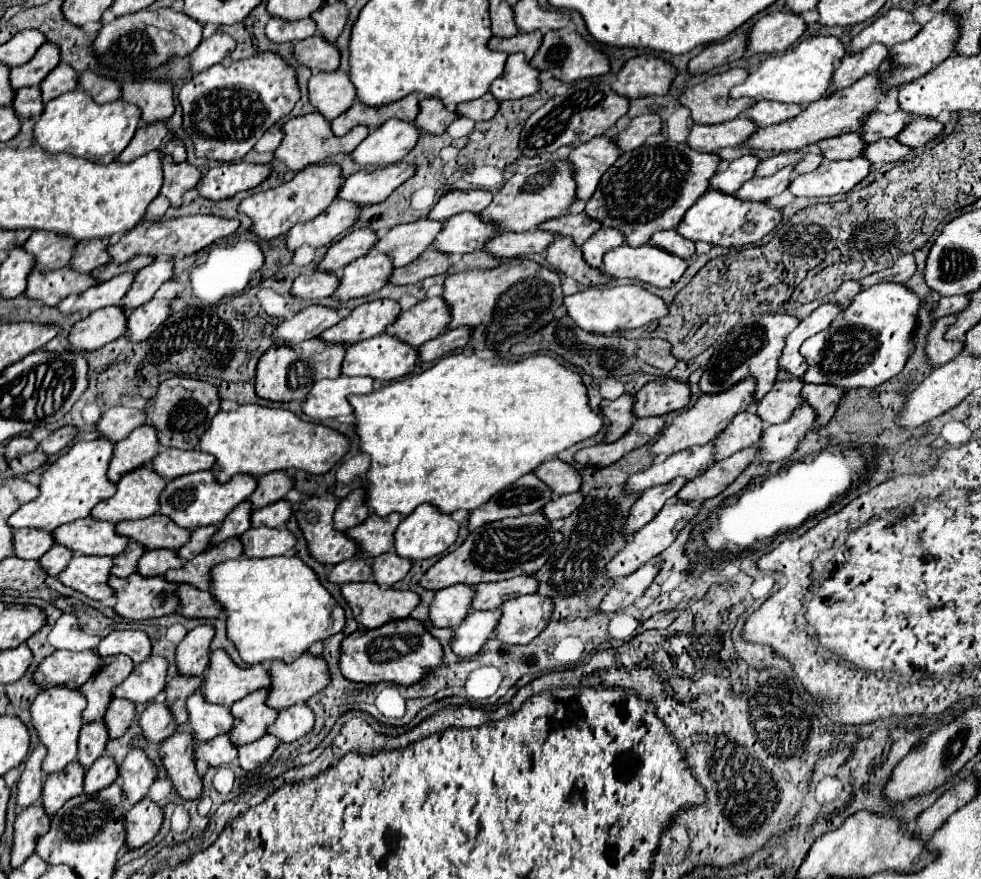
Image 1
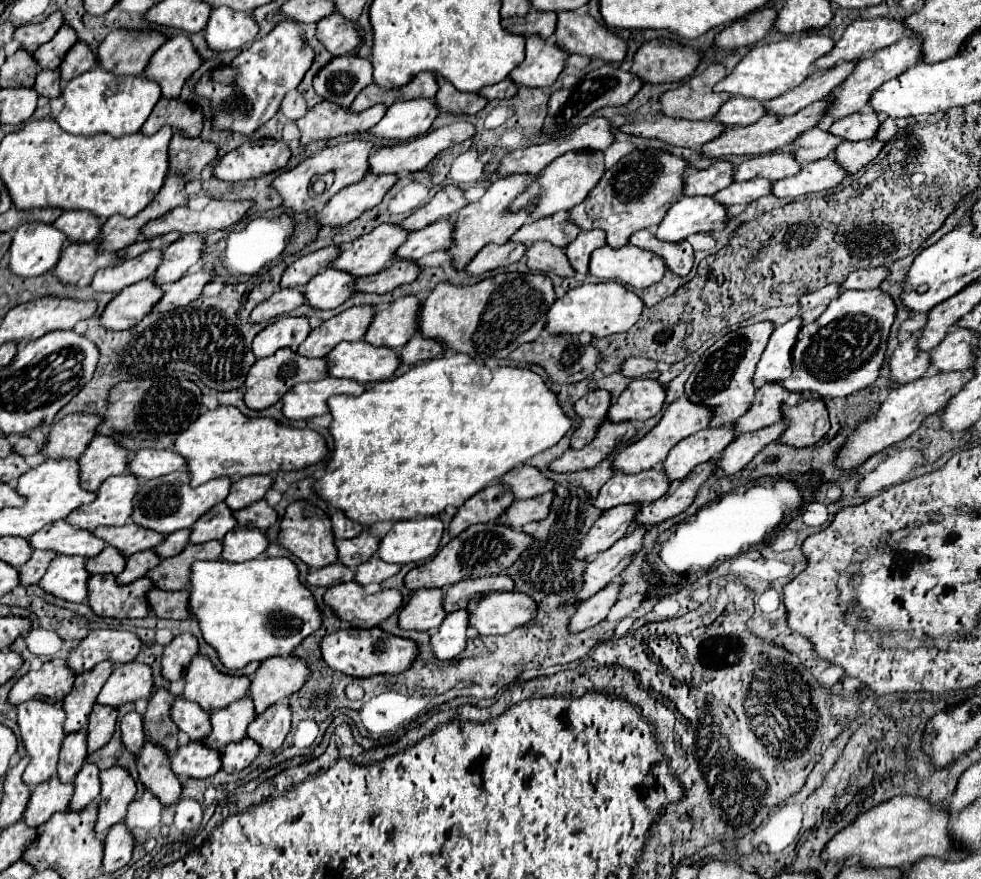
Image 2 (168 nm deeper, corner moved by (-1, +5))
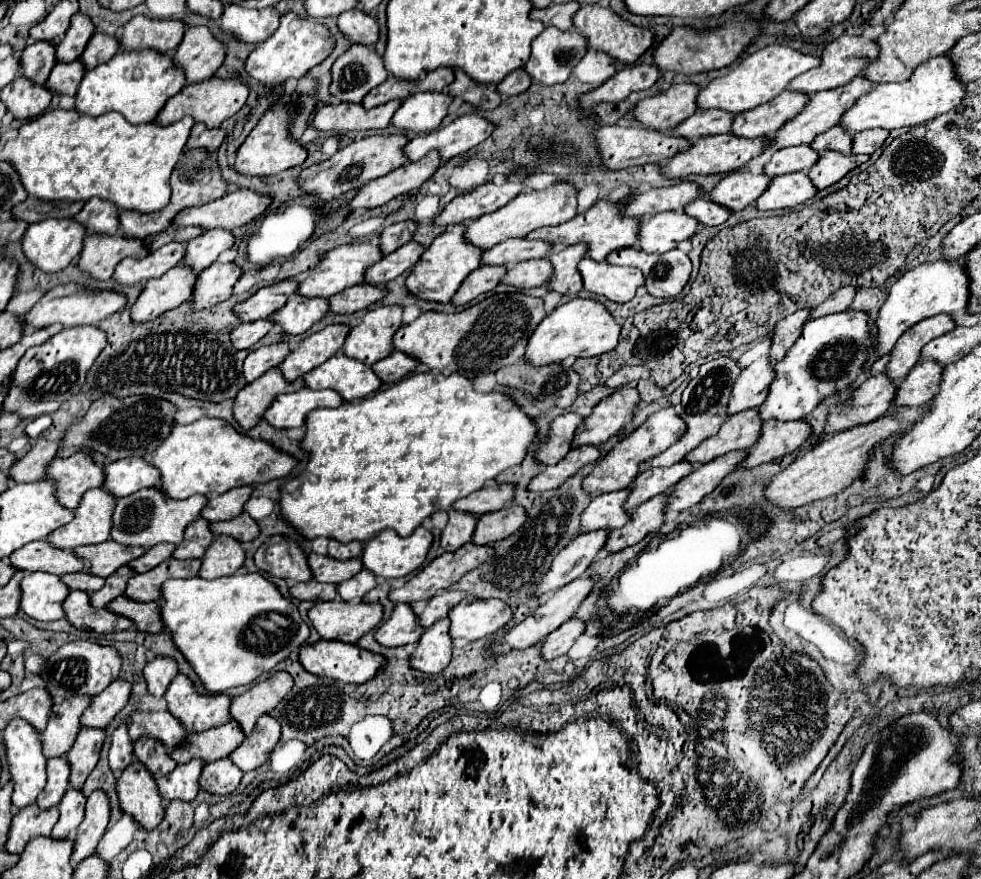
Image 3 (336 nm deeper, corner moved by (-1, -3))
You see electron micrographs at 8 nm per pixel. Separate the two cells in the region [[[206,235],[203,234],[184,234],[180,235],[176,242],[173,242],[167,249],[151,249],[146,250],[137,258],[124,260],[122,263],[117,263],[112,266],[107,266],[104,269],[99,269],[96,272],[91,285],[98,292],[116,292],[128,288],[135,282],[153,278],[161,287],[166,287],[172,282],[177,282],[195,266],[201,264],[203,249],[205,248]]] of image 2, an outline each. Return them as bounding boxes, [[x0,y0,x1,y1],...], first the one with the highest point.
[[153,234,206,287],[90,249,164,293]]

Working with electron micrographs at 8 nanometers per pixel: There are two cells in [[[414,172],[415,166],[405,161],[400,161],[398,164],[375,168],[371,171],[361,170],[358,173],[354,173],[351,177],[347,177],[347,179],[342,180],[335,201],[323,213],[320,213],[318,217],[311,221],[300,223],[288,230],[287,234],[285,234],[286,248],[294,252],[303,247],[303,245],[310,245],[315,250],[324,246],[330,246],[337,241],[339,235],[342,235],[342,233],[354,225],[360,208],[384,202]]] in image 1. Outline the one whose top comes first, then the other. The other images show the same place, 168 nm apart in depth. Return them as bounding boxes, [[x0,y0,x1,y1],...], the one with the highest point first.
[[335,161,415,209],[285,199,359,252]]

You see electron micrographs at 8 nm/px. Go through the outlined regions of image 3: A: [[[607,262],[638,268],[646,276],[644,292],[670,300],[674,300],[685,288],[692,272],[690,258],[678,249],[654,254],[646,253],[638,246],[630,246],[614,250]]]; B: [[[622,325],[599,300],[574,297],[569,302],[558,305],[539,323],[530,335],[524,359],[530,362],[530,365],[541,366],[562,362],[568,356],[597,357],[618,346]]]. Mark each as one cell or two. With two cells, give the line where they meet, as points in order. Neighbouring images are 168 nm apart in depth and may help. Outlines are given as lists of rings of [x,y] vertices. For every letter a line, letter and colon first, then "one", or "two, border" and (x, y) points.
A: one
B: one

